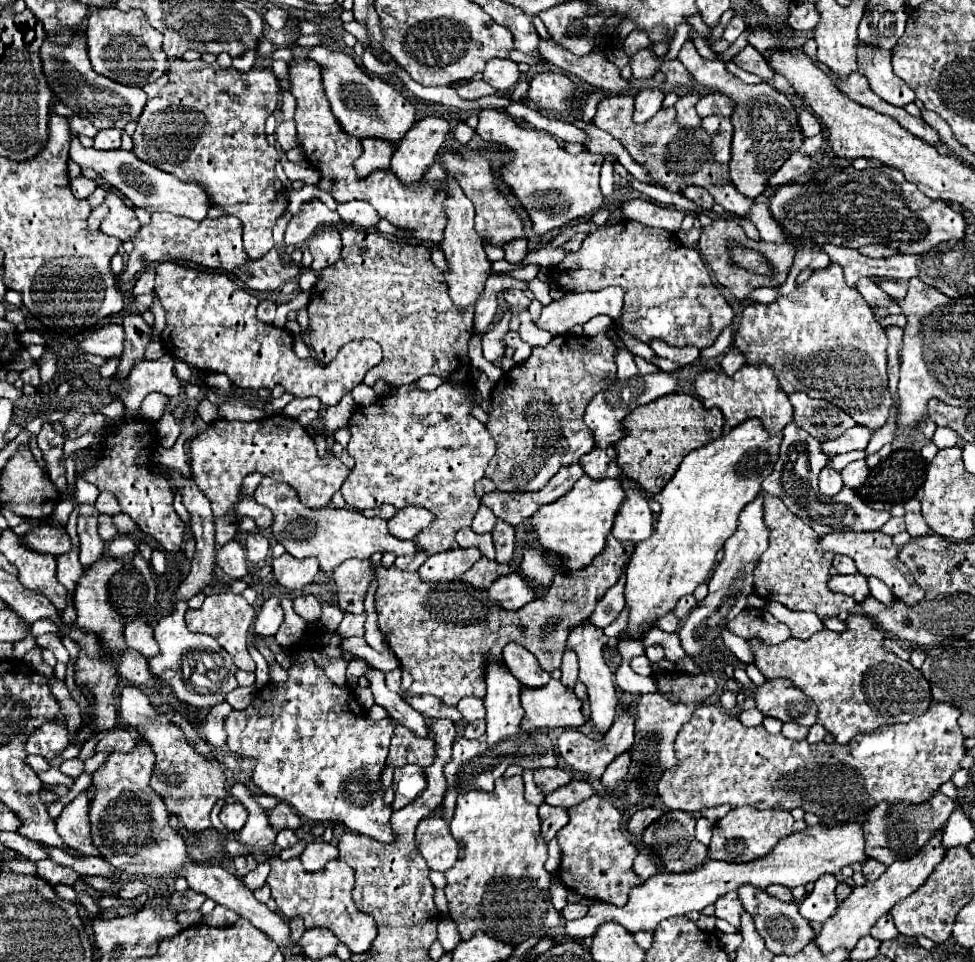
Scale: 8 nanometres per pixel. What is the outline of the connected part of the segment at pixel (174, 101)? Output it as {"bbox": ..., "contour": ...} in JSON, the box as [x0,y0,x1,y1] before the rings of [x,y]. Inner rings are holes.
{"bbox":[132,57,288,261],"contour":[[[258,57],[248,73],[240,73],[234,67],[224,69],[218,63],[204,63],[202,59],[200,61],[176,59],[168,67],[166,87],[160,89],[160,93],[146,103],[138,119],[138,127],[132,135],[134,141],[132,153],[138,159],[156,165],[162,171],[168,171],[178,179],[198,181],[202,187],[206,187],[210,199],[214,199],[218,204],[214,207],[220,207],[226,211],[226,215],[234,215],[242,221],[244,251],[252,261],[262,259],[262,255],[266,255],[274,247],[272,227],[288,207],[288,191],[274,171],[276,163],[280,161],[280,153],[276,147],[268,145],[264,133],[264,123],[268,115],[272,115],[272,111],[276,109],[280,91],[282,91],[280,81],[270,71],[270,59],[264,57]]]}

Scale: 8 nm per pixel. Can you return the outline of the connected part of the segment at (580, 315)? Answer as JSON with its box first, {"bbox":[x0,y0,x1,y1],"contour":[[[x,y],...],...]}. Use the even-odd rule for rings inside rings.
{"bbox":[538,287,624,335],"contour":[[[606,287],[596,293],[568,293],[564,299],[542,309],[538,327],[552,335],[564,335],[576,323],[586,323],[596,315],[610,315],[618,325],[622,317],[624,291],[622,287]]]}

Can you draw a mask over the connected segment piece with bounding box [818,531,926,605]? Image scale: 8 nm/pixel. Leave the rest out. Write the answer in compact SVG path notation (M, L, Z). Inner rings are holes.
M838 531L838 533L828 533L822 537L822 541L818 543L818 547L822 547L822 551L832 551L832 553L844 553L848 557L854 559L858 571L866 577L878 577L880 581L884 581L890 591L894 593L896 599L904 601L906 605L916 605L924 599L924 589L914 581L910 569L898 559L898 547L892 543L892 537L884 535L882 531Z

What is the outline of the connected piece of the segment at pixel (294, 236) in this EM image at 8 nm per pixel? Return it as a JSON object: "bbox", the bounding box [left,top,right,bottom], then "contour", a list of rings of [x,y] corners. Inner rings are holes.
{"bbox":[286,199,340,245],"contour":[[[318,199],[306,203],[296,215],[292,215],[288,227],[286,227],[286,245],[298,245],[304,243],[318,227],[322,225],[338,225],[340,217],[338,213],[330,211],[324,203]]]}

